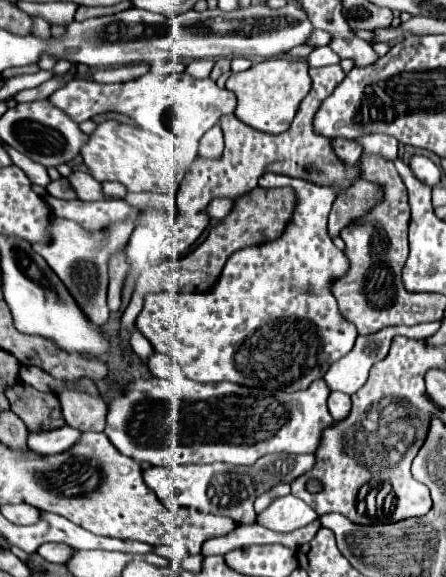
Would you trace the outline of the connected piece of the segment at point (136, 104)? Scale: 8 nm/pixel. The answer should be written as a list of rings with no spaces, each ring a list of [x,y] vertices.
[[[187,72],[157,76],[157,74],[143,74],[135,80],[121,82],[121,84],[97,84],[91,80],[73,78],[65,86],[49,98],[59,110],[63,110],[71,120],[77,124],[105,112],[119,112],[129,116],[135,126],[159,134],[161,130],[171,130],[175,136],[187,134],[193,138],[201,138],[209,128],[213,128],[223,114],[231,114],[235,110],[235,96],[233,92],[219,88],[211,78],[195,80]]]

